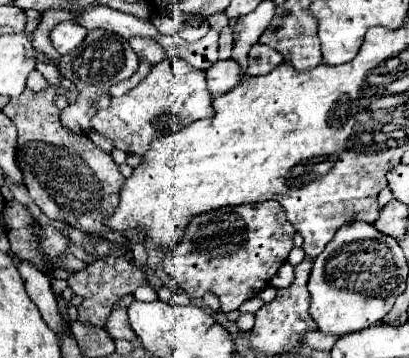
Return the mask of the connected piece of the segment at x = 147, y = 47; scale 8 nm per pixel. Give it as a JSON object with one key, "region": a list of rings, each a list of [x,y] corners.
{"region":[[[131,37],[129,39],[129,45],[133,47],[133,51],[137,53],[139,57],[139,69],[127,79],[127,81],[121,81],[117,85],[111,87],[111,95],[113,97],[119,97],[119,95],[125,95],[129,89],[133,89],[149,71],[153,65],[161,63],[165,57],[167,57],[167,51],[163,45],[159,45],[155,39],[147,39],[147,37]]]}

